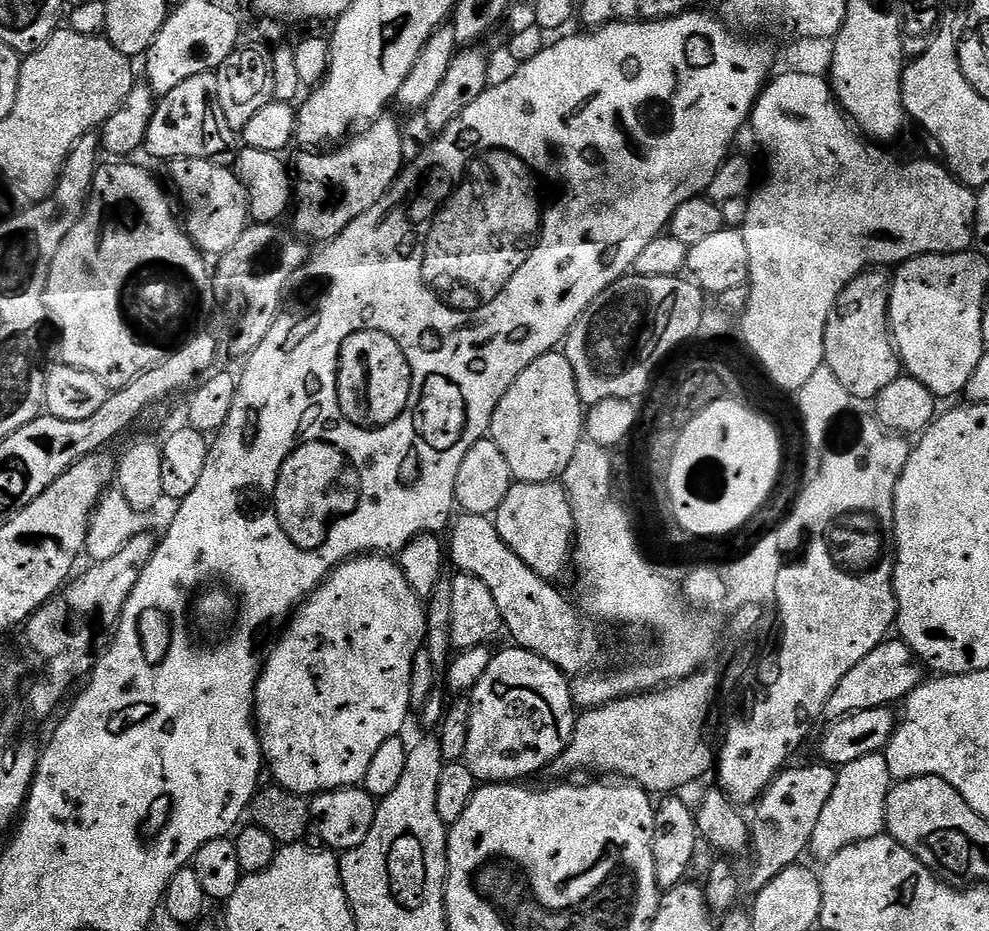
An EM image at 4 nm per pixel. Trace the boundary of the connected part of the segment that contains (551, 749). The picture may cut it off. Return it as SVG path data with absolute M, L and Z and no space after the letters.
M507 647L493 655L489 669L470 692L470 738L466 738L463 763L468 765L470 774L474 774L474 778L484 784L520 782L525 779L523 776L543 773L548 765L564 753L572 731L576 729L578 708L574 703L574 688L569 677L538 654L527 652L524 648Z

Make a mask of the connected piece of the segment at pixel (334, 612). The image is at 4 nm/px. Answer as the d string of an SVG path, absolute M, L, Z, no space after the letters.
M361 554L353 556L351 560L345 560L297 607L282 635L271 645L256 687L256 731L260 738L262 760L267 771L268 768L272 771L272 776L276 779L273 781L279 787L311 798L322 792L363 785L364 775L366 770L370 770L370 761L374 759L374 754L378 754L378 749L390 738L403 733L408 714L413 711L410 702L411 668L414 666L415 655L424 648L427 629L428 609L425 601L412 589L410 582L406 582L406 574L402 574L399 563L384 554Z

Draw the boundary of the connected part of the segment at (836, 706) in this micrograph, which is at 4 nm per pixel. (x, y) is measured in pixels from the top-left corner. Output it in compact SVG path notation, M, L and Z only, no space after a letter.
M890 638L875 647L846 674L845 678L842 678L829 701L826 702L826 706L823 707L819 723L827 726L840 721L850 713L895 705L894 702L899 703L907 699L909 693L923 684L925 679L926 669L912 653L912 648L899 638Z

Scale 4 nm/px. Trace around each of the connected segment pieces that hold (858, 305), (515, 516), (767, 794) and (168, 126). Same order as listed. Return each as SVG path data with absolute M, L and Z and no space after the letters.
M865 274L856 276L842 290L842 294L834 302L830 310L830 318L826 322L824 335L824 364L834 372L834 375L846 388L852 398L857 401L875 401L876 396L890 382L894 382L902 374L900 357L892 342L892 333L888 327L888 289L889 277L876 276L880 274Z
M513 483L510 494L506 494L506 502L502 502L502 506L494 513L494 519L502 542L506 542L506 546L510 546L510 550L514 550L514 554L518 554L518 558L522 558L522 562L526 562L526 566L530 566L530 570L538 573L543 580L549 582L559 581L559 576L567 568L569 571L570 561L574 556L576 523L574 522L572 507L568 501L568 490L563 483Z
M823 762L815 763L810 765L809 768L789 767L787 770L781 771L780 775L772 781L772 785L760 795L759 800L754 805L756 813L750 816L750 857L752 856L752 861L745 868L735 868L728 861L731 859L720 858L717 859L716 865L709 870L708 875L703 877L702 887L709 913L727 914L733 911L737 907L736 902L742 896L755 897L756 893L761 892L766 886L766 882L778 878L778 874L782 874L782 870L793 867L799 861L796 859L803 852L807 853L809 851L814 826L818 826L818 817L822 815L822 806L826 806L830 793L834 791L834 782L837 776L835 767Z
M207 72L194 74L194 78L186 78L186 82L178 82L170 94L159 97L150 130L146 130L143 151L165 162L198 158L232 166L240 155L241 147L241 137L232 129L230 122L226 122L226 114L222 114L222 106L218 102L218 78L215 72Z

